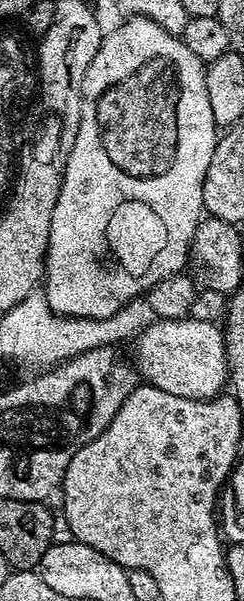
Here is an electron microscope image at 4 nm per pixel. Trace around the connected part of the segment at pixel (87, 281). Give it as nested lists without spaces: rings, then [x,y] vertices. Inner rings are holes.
[[[134,16],[128,17],[126,21],[124,26],[117,27],[112,34],[110,31],[104,37],[101,48],[97,48],[97,56],[93,56],[93,64],[89,64],[89,72],[85,72],[81,88],[81,120],[75,139],[69,143],[69,149],[65,154],[63,183],[57,196],[57,208],[53,208],[53,224],[47,245],[45,293],[53,312],[62,314],[65,318],[108,318],[116,314],[122,306],[129,304],[129,300],[144,297],[159,281],[180,273],[185,267],[183,265],[188,265],[191,241],[205,214],[205,172],[209,172],[209,160],[213,160],[217,141],[213,107],[209,104],[209,91],[205,89],[205,63],[193,54],[180,35],[165,32],[161,24],[148,18]]]

